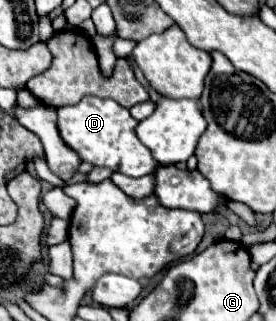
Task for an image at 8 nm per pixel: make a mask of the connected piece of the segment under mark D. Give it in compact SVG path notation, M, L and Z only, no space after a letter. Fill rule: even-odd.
M83 96L75 106L57 108L57 126L63 134L63 142L67 142L81 160L95 166L107 166L127 176L145 176L157 168L157 162L151 150L137 138L135 124L137 120L131 112L111 98Z

